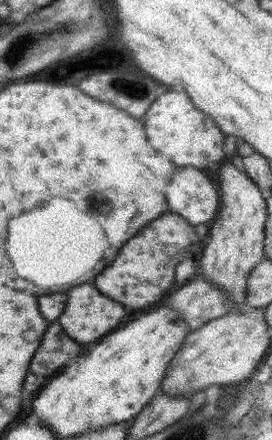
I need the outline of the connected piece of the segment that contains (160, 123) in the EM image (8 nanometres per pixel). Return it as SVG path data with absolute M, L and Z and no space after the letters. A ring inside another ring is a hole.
M171 88L153 101L145 116L145 130L149 144L153 144L153 148L157 148L157 152L161 152L163 156L169 156L177 166L193 166L205 170L213 162L223 163L229 159L223 152L225 135L209 115L195 108L183 90Z

